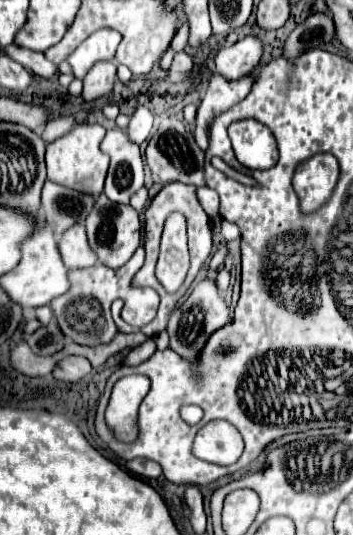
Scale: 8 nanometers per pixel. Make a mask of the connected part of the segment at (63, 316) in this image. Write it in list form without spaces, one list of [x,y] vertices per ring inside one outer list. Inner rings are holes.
[[[138,247],[136,253],[130,257],[130,261],[126,265],[122,265],[118,271],[106,269],[104,265],[70,271],[68,273],[70,289],[64,295],[50,301],[50,309],[58,321],[60,331],[78,345],[94,347],[94,345],[110,343],[114,339],[114,335],[118,333],[118,329],[112,321],[112,315],[110,315],[110,305],[114,299],[122,297],[122,291],[126,291],[130,287],[130,281],[132,281],[134,273],[142,267],[142,263],[144,263],[144,247]]]

